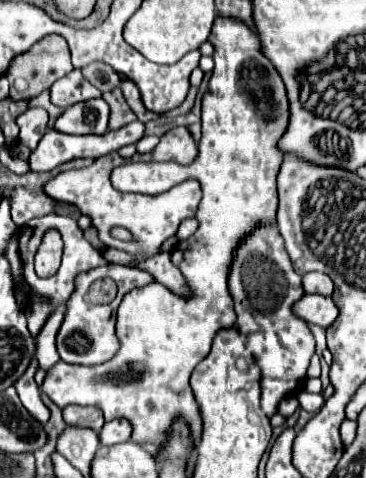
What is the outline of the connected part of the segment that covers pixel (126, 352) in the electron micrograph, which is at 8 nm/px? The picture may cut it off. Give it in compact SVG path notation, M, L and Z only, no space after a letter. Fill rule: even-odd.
M217 17L209 41L215 47L215 69L209 79L209 91L203 97L203 137L199 141L197 159L187 167L175 163L125 163L117 167L111 175L117 191L148 195L163 193L185 179L195 179L201 183L203 197L197 211L199 229L189 239L179 241L177 247L171 251L171 261L185 275L187 285L193 291L193 299L185 301L161 283L149 283L145 287L129 291L117 311L117 337L121 341L121 349L117 351L117 355L107 363L91 367L67 365L65 361L59 361L47 371L47 377L41 385L43 393L61 409L67 405L85 405L99 407L105 415L105 421L125 417L133 425L131 441L143 447L161 449L169 441L169 431L177 419L183 419L187 423L193 441L201 439L199 405L195 403L195 395L189 385L191 371L197 367L199 361L209 355L215 335L221 329L235 327L237 315L233 311L233 299L227 287L227 271L231 269L235 247L239 247L239 243L243 243L243 239L255 227L275 225L277 215L275 177L283 163L283 151L279 151L277 143L283 131L287 131L289 123L289 103L283 79L275 71L273 63L259 51L259 37L239 19Z

